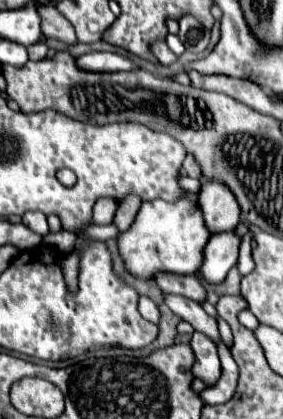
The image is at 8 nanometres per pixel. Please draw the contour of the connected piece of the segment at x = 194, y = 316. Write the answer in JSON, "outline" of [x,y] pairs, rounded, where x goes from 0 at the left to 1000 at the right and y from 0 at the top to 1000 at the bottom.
{"outline":[[[583,706],[583,726],[647,764],[661,764],[696,792],[717,792],[731,807],[746,807],[760,821],[781,816],[767,764],[746,759],[696,721],[654,716],[647,706]]]}

